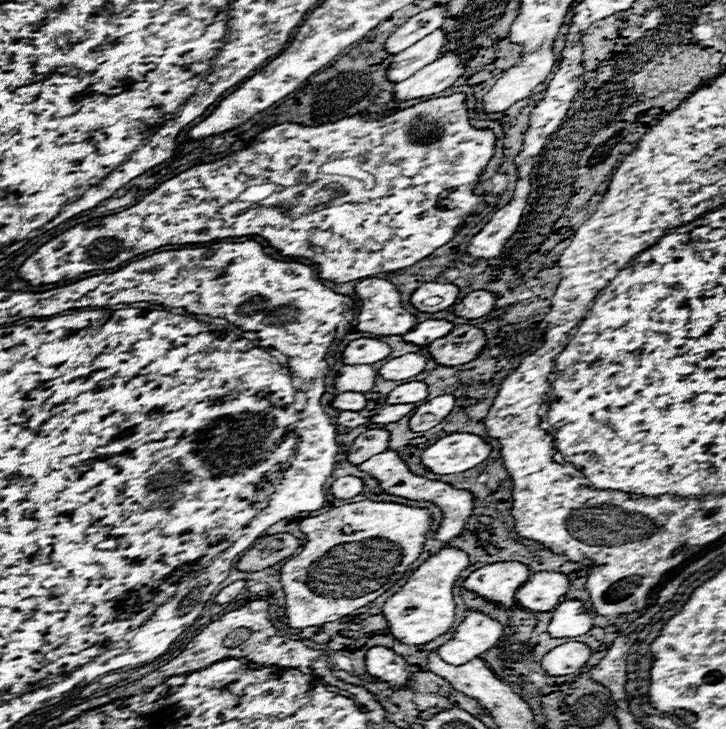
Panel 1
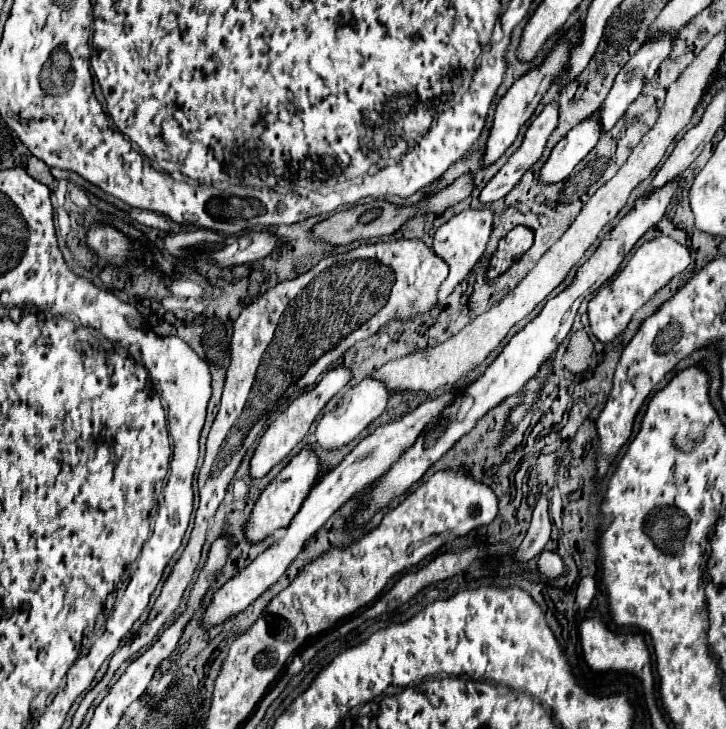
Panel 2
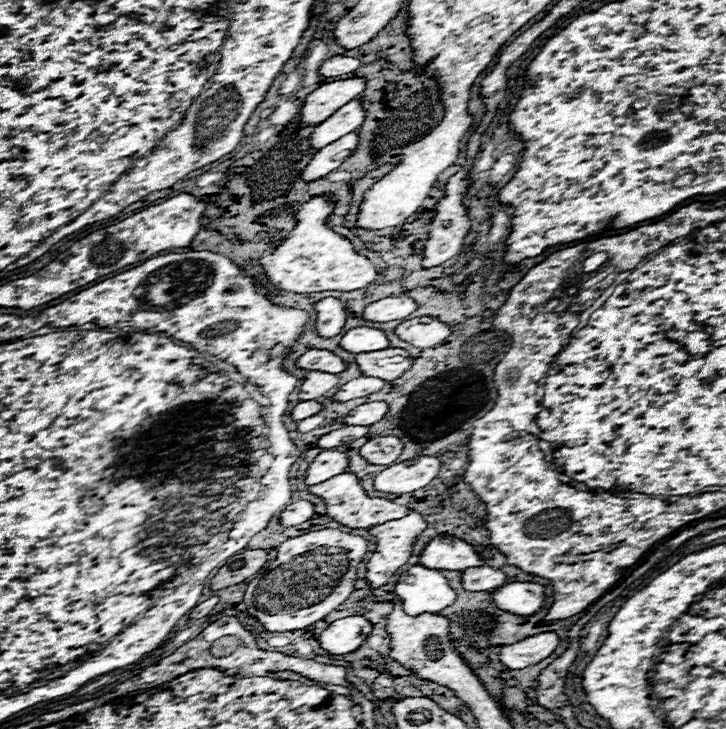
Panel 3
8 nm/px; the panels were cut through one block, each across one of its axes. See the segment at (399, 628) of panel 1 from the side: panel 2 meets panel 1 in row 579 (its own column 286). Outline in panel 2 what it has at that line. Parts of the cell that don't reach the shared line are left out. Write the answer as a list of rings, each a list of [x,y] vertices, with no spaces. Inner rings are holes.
[[[336,366],[336,368],[330,368],[314,388],[310,388],[308,392],[302,392],[302,394],[270,424],[270,428],[268,428],[268,430],[264,432],[264,436],[260,438],[258,448],[256,448],[254,456],[252,456],[250,476],[252,476],[252,478],[262,478],[262,476],[266,476],[276,464],[280,464],[280,462],[296,448],[296,444],[302,442],[302,438],[306,436],[308,428],[310,428],[312,422],[318,418],[318,414],[322,412],[322,408],[328,404],[330,398],[334,398],[334,396],[350,382],[350,378],[352,378],[352,372],[350,372],[348,368]]]

